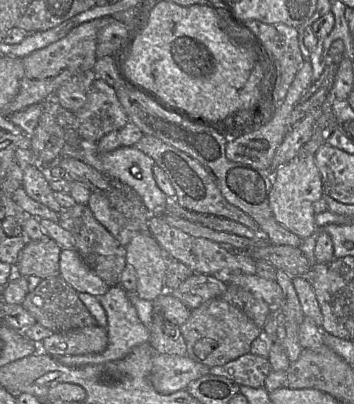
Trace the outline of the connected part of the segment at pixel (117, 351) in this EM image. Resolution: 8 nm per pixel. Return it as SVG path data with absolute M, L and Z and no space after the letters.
M115 284L108 286L107 291L99 297L107 317L108 344L104 351L96 354L71 355L71 356L53 356L60 363L70 367L81 367L91 364L101 364L109 361L119 360L130 354L136 347L149 343L149 327L152 323L154 314L154 302L139 298L135 292L127 292L121 285Z

